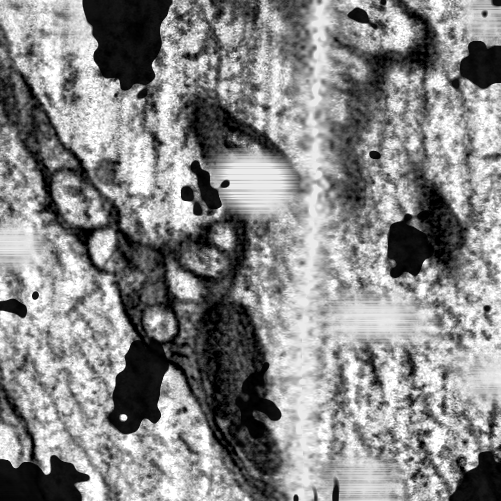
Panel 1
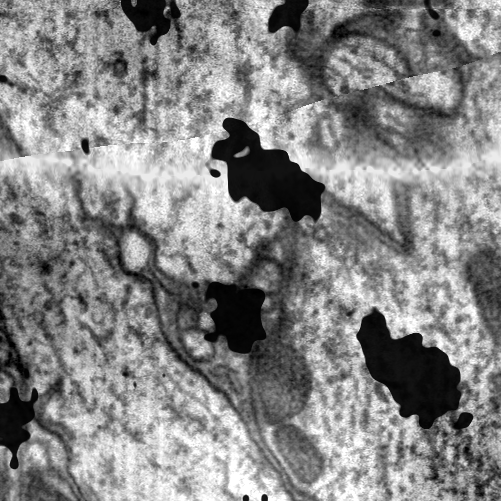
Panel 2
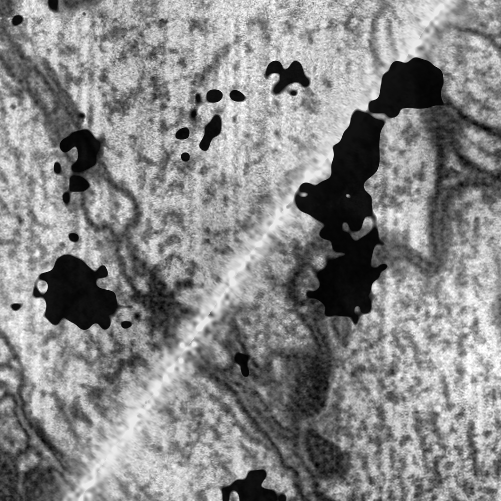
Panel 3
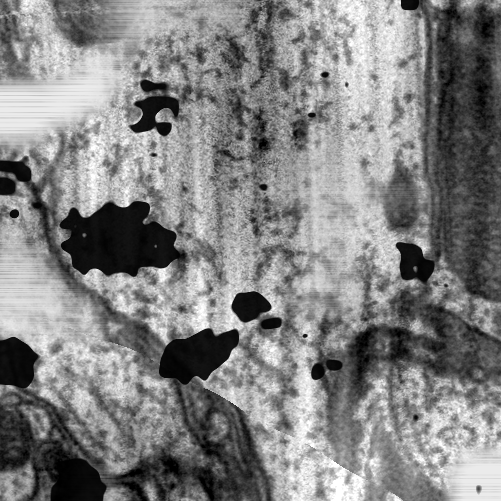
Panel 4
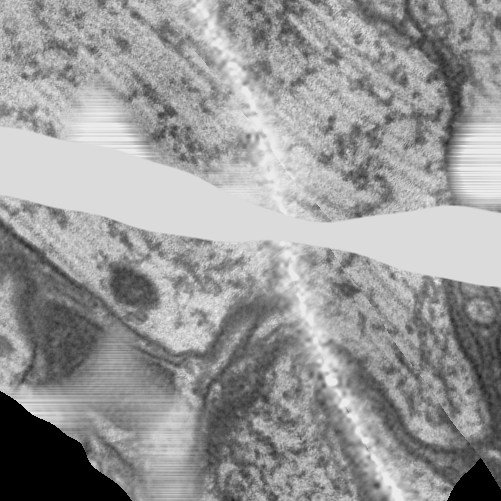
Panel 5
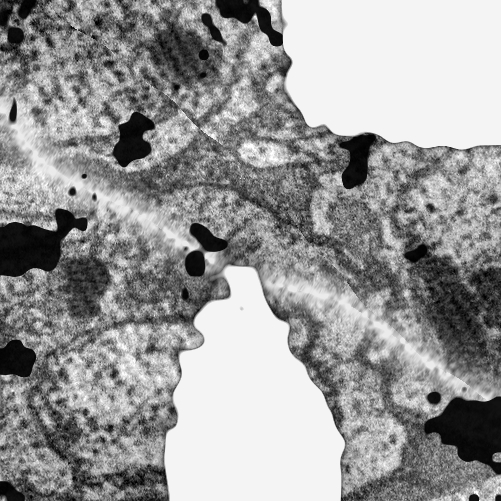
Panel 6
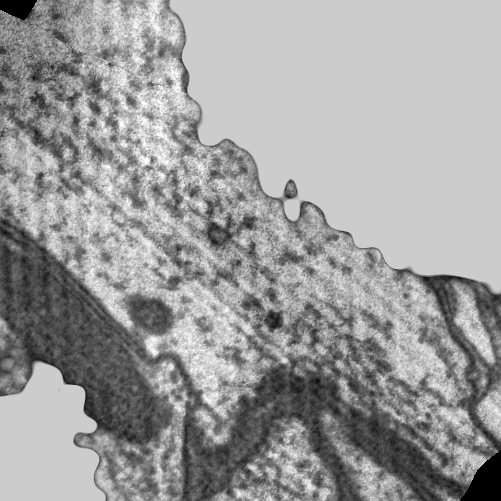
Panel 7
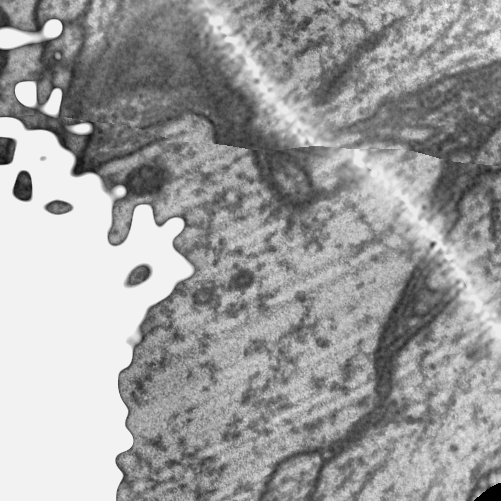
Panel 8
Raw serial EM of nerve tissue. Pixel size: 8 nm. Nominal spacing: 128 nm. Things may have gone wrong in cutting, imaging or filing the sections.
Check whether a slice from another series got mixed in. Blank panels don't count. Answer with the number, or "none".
6

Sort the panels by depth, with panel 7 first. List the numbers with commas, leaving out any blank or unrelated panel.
7, 4, 5, 8, 3, 2, 1

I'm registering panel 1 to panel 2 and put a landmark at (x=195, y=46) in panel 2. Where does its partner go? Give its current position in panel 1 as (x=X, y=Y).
(x=233, y=29)

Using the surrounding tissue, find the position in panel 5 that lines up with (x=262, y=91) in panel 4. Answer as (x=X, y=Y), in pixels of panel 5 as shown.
(x=157, y=53)

